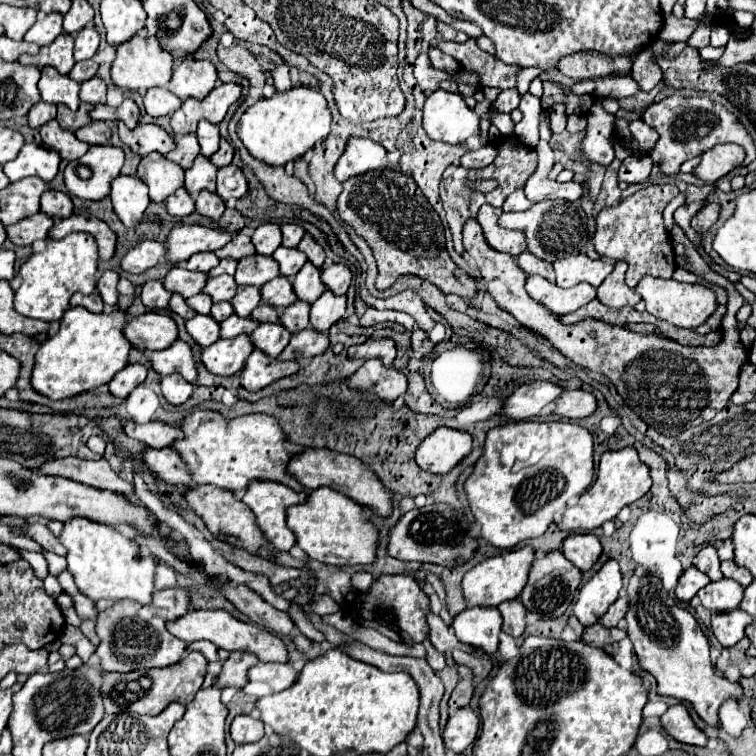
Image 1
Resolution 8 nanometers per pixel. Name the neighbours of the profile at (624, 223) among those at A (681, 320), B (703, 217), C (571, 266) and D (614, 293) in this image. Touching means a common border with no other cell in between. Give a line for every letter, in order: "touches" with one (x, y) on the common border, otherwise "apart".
A: touches (653, 277)
B: apart
C: touches (607, 258)
D: touches (625, 273)

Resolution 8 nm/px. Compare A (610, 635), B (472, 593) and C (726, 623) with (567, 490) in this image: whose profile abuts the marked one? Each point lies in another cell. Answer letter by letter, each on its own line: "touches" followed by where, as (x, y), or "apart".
A: apart
B: touches (514, 547)
C: apart

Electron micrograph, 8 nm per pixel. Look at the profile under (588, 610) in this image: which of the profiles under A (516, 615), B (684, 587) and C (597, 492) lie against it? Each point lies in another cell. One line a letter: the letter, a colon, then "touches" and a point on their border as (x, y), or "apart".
A: apart
B: apart
C: apart

